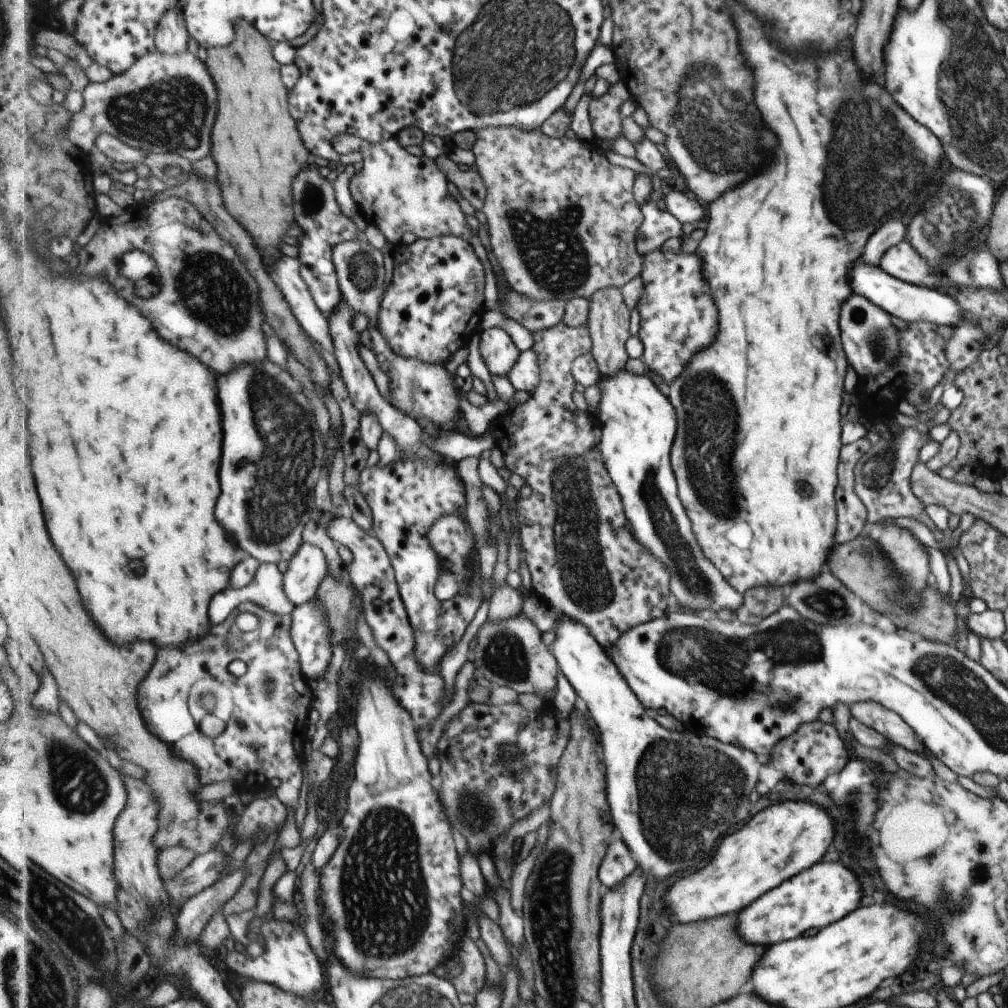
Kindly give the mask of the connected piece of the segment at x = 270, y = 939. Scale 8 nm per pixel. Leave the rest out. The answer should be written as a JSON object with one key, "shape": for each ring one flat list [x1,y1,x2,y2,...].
{"shape":[[270,915,260,928,260,933,265,940,265,952,259,958,249,958,247,966,245,966,245,954,235,950,229,954,229,960,227,960,229,968,233,972,253,978,253,980,265,980,271,984,279,984,279,988,287,988,287,992,295,992,299,996,311,996,311,994,319,992,319,988,323,986,323,980,325,980,324,967,321,966,317,954,313,952,313,948,309,944,303,925,303,921,300,920,297,922,277,920]]}

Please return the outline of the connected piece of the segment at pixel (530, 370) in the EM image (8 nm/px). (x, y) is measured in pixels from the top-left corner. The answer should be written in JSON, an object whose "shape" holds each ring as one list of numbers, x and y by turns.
{"shape":[[529,349,522,352,519,362,509,372,508,380,512,386,521,392,533,392,541,382,541,366,535,350]]}

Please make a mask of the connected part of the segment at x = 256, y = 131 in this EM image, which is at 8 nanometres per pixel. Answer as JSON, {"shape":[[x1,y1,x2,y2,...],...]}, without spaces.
{"shape":[[238,22,235,29,233,43,207,50,205,61,219,88,219,112,212,132,212,157,219,166,216,179,221,186,225,208,259,238,261,246,267,250,267,258,273,258,271,262,275,262,283,256,278,250,278,245,283,244,283,234,296,226,291,186,294,187,295,178,307,166,312,153,303,143,298,124,289,112,289,89,283,84,282,65,273,56,275,43,263,36,251,22]]}

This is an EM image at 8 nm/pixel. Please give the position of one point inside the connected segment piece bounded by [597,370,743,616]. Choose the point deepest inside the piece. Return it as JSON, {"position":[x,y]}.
{"position":[639,424]}

